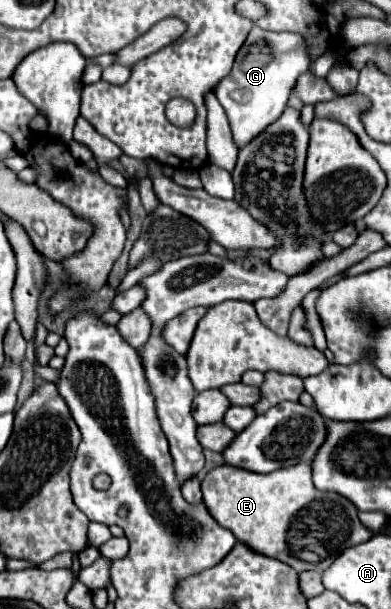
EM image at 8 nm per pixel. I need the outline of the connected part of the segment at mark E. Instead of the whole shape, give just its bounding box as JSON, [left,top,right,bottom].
[202,465,374,573]

